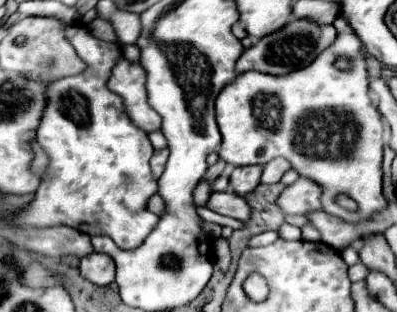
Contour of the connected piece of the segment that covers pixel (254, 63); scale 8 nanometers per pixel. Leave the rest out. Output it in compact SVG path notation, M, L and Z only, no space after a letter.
M293 19L283 27L283 31L277 31L275 35L267 35L257 41L257 45L243 51L243 55L237 61L235 73L247 73L247 71L259 71L267 75L287 75L297 69L303 69L311 65L319 53L327 49L327 41L335 41L335 27L333 25L315 25L305 19Z

